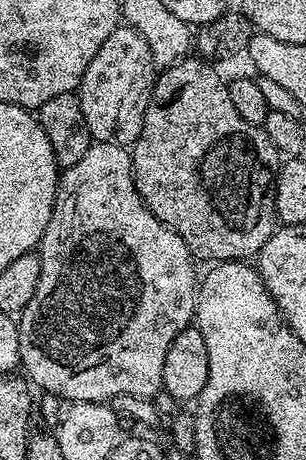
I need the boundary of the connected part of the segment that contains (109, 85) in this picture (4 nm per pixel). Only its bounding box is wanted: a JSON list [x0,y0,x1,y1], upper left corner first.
[79,27,155,146]

